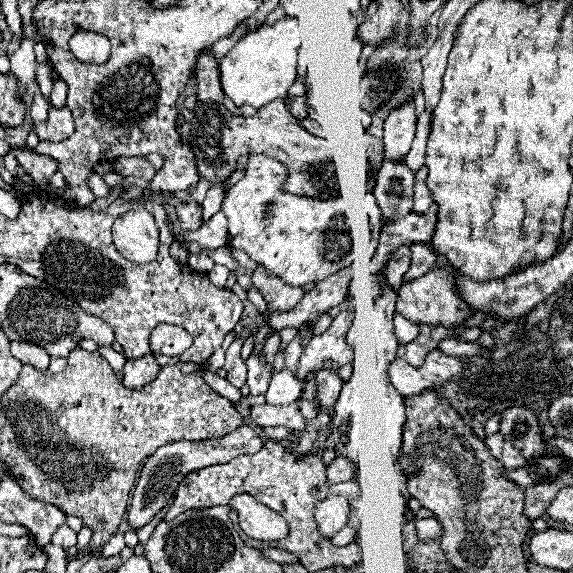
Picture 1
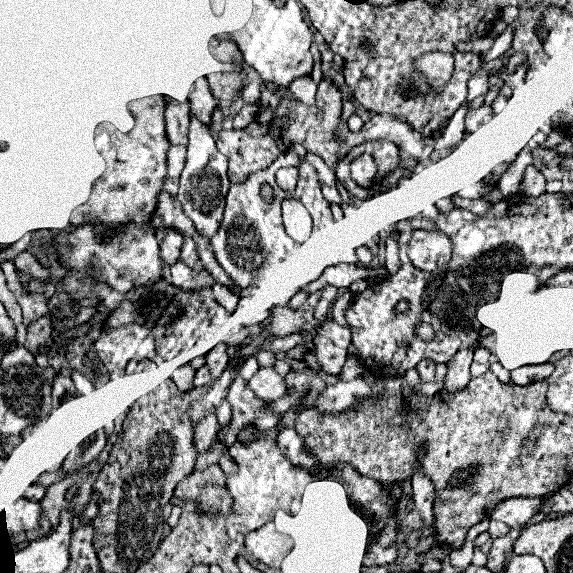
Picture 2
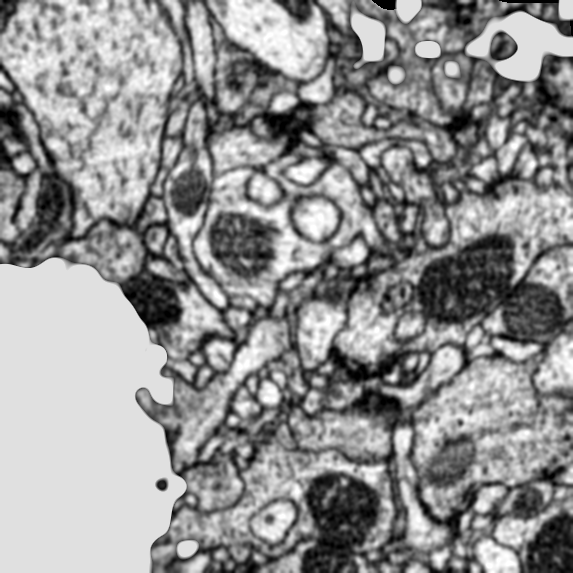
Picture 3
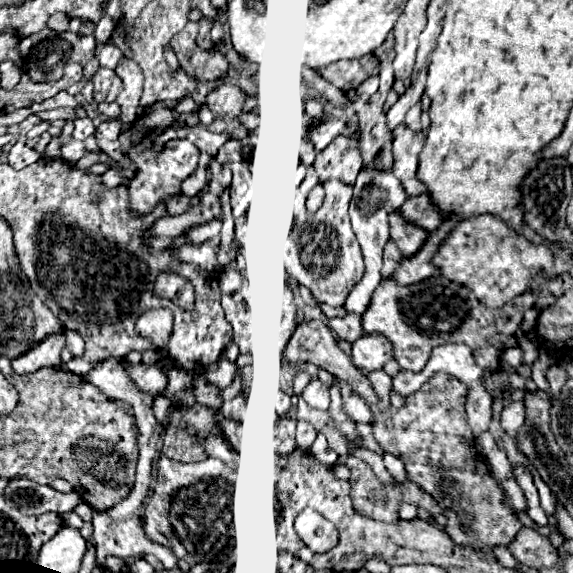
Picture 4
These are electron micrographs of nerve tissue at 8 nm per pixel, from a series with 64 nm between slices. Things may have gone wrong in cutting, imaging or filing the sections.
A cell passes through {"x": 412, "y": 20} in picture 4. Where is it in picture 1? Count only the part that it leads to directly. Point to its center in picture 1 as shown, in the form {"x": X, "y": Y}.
{"x": 399, "y": 122}

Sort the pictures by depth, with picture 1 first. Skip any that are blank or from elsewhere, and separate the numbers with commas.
1, 2, 3, 4

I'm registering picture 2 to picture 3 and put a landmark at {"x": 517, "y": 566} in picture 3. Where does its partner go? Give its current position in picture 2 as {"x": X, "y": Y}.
{"x": 539, "y": 572}

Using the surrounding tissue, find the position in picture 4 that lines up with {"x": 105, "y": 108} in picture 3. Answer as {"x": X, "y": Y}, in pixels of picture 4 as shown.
{"x": 495, "y": 102}

